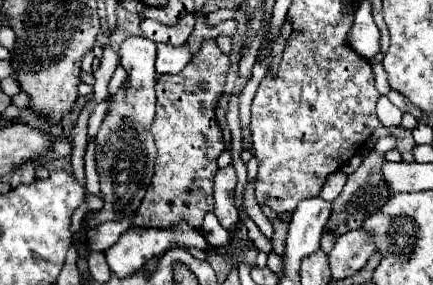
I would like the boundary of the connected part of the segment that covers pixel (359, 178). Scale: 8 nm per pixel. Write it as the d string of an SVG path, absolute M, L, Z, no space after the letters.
M371 150L371 152L363 158L363 164L349 176L349 180L347 180L343 192L333 200L333 214L331 214L329 222L327 222L327 228L323 230L323 238L321 238L321 248L323 248L323 252L329 254L341 234L345 234L347 230L359 230L361 224L363 224L371 214L379 212L381 206L389 202L391 192L389 192L387 182L385 182L383 174L381 174L383 162L385 162L385 156L383 156L381 152L377 152L377 150Z

